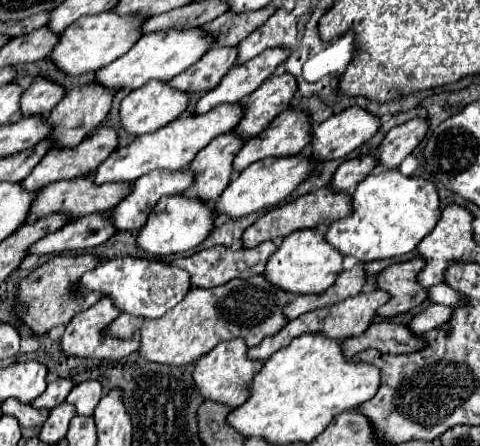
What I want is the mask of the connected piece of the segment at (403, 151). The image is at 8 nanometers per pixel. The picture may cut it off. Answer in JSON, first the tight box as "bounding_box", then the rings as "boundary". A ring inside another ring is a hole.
{"bounding_box":[378,117,428,167],"boundary":[[[416,117],[412,121],[406,121],[394,129],[390,129],[380,145],[378,153],[378,163],[384,167],[398,167],[424,139],[428,131],[428,119]]]}

